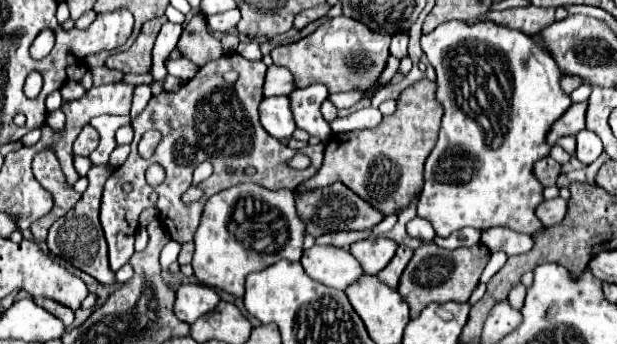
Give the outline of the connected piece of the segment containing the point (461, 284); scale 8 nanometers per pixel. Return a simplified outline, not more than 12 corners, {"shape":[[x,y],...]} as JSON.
{"shape":[[483,242],[421,244],[399,294],[417,318],[429,302],[467,302],[489,260]]}

